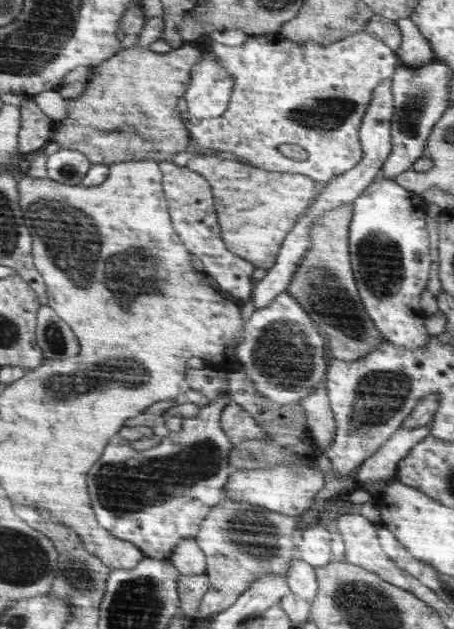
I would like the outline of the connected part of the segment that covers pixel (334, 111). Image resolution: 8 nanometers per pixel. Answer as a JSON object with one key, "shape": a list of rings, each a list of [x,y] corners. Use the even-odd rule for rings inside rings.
{"shape":[[[410,17],[395,20],[395,23],[399,28],[402,37],[400,47],[395,50],[386,46],[386,44],[381,40],[378,40],[373,34],[368,34],[364,31],[347,36],[342,40],[338,40],[338,42],[327,45],[319,45],[314,41],[308,41],[304,43],[304,46],[300,46],[299,44],[295,44],[294,41],[285,42],[279,35],[270,33],[264,33],[262,35],[247,35],[246,41],[243,44],[240,44],[240,46],[226,46],[226,44],[213,41],[210,50],[212,50],[220,64],[235,80],[233,82],[234,86],[232,87],[232,94],[228,102],[228,108],[226,108],[226,111],[224,111],[222,116],[203,119],[192,116],[188,111],[182,112],[182,119],[184,120],[187,131],[189,132],[190,139],[202,148],[211,148],[212,150],[219,152],[230,152],[230,154],[234,154],[234,156],[238,158],[238,162],[242,164],[252,165],[254,168],[267,169],[268,171],[303,174],[309,176],[313,181],[329,182],[337,176],[340,176],[343,172],[348,172],[348,170],[354,168],[358,162],[360,162],[363,155],[358,138],[358,131],[362,124],[364,113],[367,111],[369,102],[372,100],[373,90],[383,80],[391,78],[399,62],[402,62],[402,64],[406,64],[407,66],[420,66],[436,60],[430,43],[424,38],[424,35],[419,31],[416,24],[412,22]],[[280,144],[298,144],[298,146],[301,146],[307,151],[308,158],[304,161],[290,159],[278,151],[278,146],[280,146]]]}

